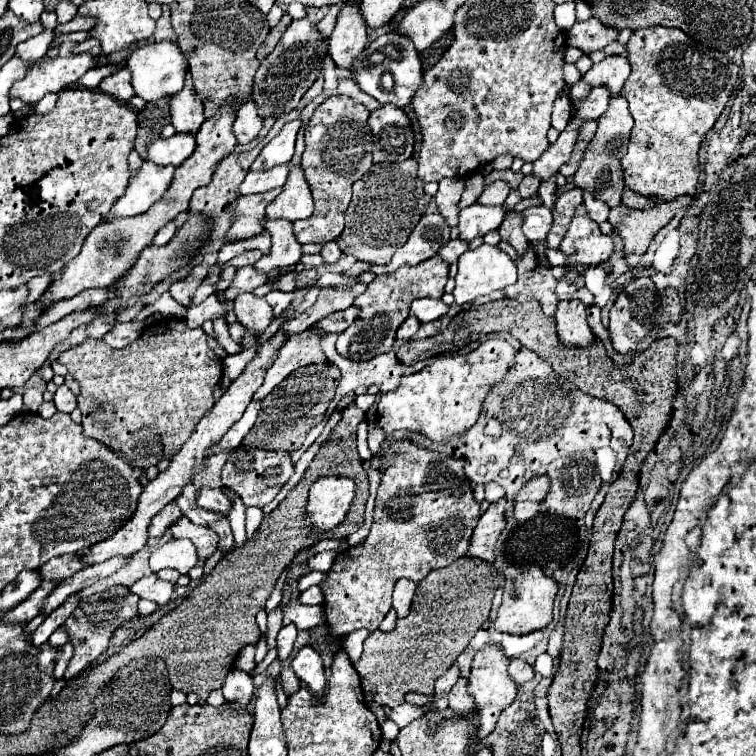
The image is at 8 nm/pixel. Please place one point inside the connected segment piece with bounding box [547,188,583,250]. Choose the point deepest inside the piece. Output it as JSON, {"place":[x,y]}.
{"place":[567,203]}

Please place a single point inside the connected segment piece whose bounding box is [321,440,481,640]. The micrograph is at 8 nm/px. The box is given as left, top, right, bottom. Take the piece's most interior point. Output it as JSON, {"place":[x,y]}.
{"place":[424,515]}

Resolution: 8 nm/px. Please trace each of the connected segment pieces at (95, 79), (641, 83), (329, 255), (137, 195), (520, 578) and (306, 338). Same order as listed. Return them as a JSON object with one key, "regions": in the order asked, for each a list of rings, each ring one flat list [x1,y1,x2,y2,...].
{"regions":[[[103,65,98,68,94,68,86,72,75,84,75,86,87,87,87,89,95,89,100,82,107,76,115,73,118,70,117,67,112,65]],[[651,26,645,30,637,30,631,34,625,48,627,48,627,60,633,70,625,80,621,94,629,102,629,112,635,120,635,126,631,130,629,150,621,162,625,188,649,198,659,196,659,200,673,200,683,194,693,196,699,178,699,160,697,160,699,144,707,134,707,130,711,130,711,126,723,112,729,96,733,94,733,88,737,86,739,80,739,66,735,66,723,52,697,46,679,28]],[[331,240,331,242,321,244,321,252,319,252,319,254,323,256,323,260,325,260,325,262,337,262,337,260,339,260,339,256,341,256,341,250,339,250,337,242,335,242,335,240]],[[153,162,141,164,141,168,135,172,135,176,129,180,127,190,121,198,115,200,103,222,125,218,125,216,137,216,143,214,153,202,161,200,163,192,173,180,173,166,155,166]],[[509,566,503,572,503,602,497,610,495,630,507,634,529,634,533,630,541,630,551,622,553,616,553,600,559,590,559,584,545,576,537,566]],[[305,330,301,334,291,336,285,342,285,346,281,346,275,364,267,370,265,380,255,392,253,402,259,402,261,398,265,398,295,368,305,366,305,364,321,364,321,362,327,362,327,358,319,346,319,334,311,334]]]}

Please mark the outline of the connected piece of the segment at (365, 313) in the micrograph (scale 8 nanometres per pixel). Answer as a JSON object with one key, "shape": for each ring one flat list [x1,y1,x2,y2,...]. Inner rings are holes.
{"shape":[[437,256,417,266,401,266,391,274,379,274,373,282,367,284,367,290,355,298,359,306,359,318,339,334,337,352,349,360,371,360,377,354,389,352,395,342,395,332,401,322,409,316,409,306,415,298,441,298,443,286,447,282,449,266]]}

